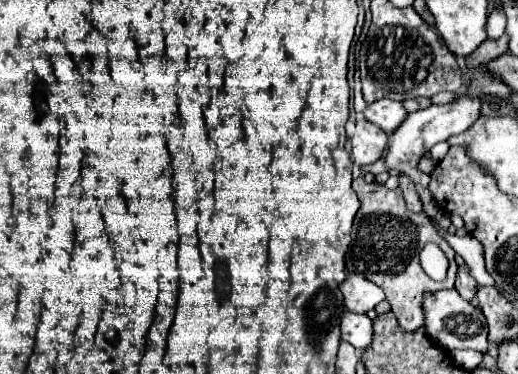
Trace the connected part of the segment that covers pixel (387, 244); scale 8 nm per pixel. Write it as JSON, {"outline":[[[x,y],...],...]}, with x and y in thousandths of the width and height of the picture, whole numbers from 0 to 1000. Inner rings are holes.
{"outline":[[[699,473],[680,484],[680,505],[687,511],[699,548],[680,607],[680,650],[668,676],[668,730],[699,725],[699,735],[710,751],[734,762],[745,783],[749,810],[757,816],[757,832],[772,874],[784,885],[803,885],[819,874],[819,826],[815,826],[819,783],[838,783],[849,773],[876,767],[880,719],[884,719],[876,698],[876,666],[842,623],[838,602],[819,570],[799,570],[784,553],[772,505],[745,505],[745,495],[726,484],[707,489]],[[826,644],[838,644],[846,660],[853,660],[853,671],[869,698],[865,746],[853,757],[834,751],[811,714],[807,676]]]}

